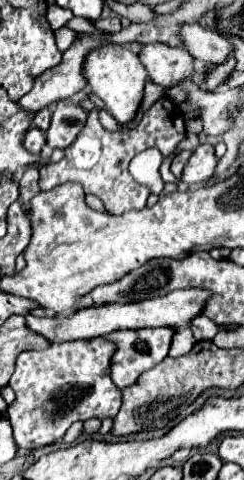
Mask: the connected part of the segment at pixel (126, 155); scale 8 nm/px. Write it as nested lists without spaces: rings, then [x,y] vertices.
[[[161,98],[141,120],[141,124],[135,130],[129,132],[109,132],[99,124],[97,118],[97,108],[89,112],[87,124],[81,130],[81,134],[77,136],[77,140],[73,142],[73,146],[69,146],[65,150],[65,158],[57,164],[45,164],[39,170],[39,188],[45,190],[53,190],[65,182],[77,182],[83,186],[85,194],[93,194],[103,202],[105,212],[109,214],[123,214],[129,210],[141,210],[147,204],[147,196],[151,194],[149,186],[137,184],[133,182],[133,178],[129,176],[129,162],[135,154],[147,150],[147,148],[157,148],[163,158],[171,156],[179,142],[185,138],[185,120],[183,120],[183,112],[179,110],[177,104],[169,102],[167,98]]]

